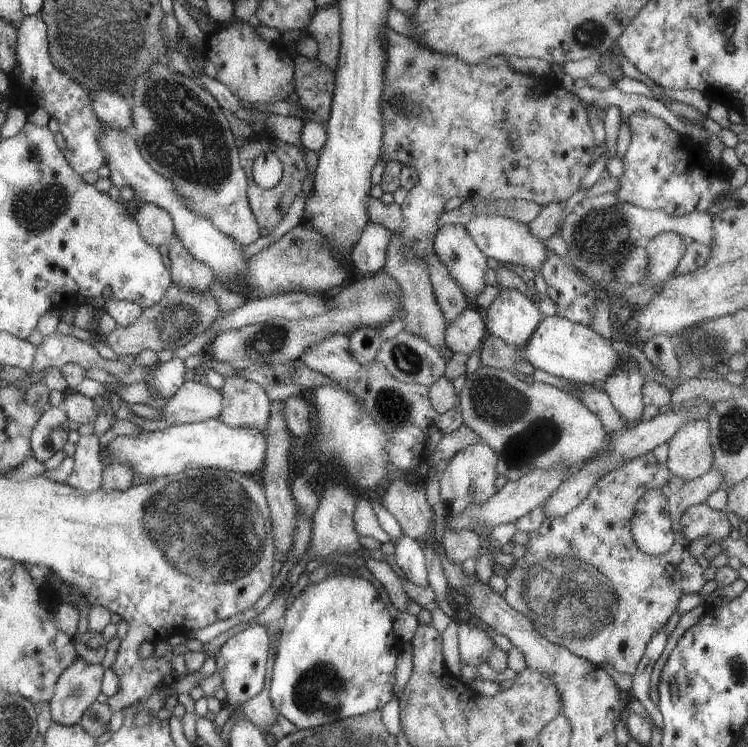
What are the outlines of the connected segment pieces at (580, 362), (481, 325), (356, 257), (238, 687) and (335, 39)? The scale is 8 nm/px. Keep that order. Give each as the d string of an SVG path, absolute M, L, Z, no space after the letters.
M557 315L547 316L542 320L530 342L517 352L535 369L562 379L594 386L603 383L628 362L628 357L622 350L612 348L610 341L600 336L591 326Z
M466 309L452 324L448 324L445 334L446 347L455 355L470 355L484 342L486 322L478 310Z
M370 222L366 224L364 232L360 234L360 240L352 246L349 260L362 274L370 275L385 269L386 255L389 251L390 240L394 232L382 226Z
M250 627L234 634L222 644L222 648L215 656L217 673L222 678L222 687L226 691L227 702L238 706L262 692L266 676L266 662L268 660L268 636L260 627Z
M330 4L330 6L326 6L326 8L317 8L317 14L306 29L306 32L311 35L313 40L316 40L316 44L318 44L318 62L324 64L324 66L328 66L328 68L332 68L335 73L338 70L338 60L340 56L340 24L341 18L339 6L337 4Z

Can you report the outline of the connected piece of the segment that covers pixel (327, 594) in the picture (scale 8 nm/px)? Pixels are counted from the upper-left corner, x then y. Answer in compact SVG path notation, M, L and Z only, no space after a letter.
M331 574L320 583L308 584L281 618L270 695L274 708L298 729L318 726L381 710L392 700L398 644L392 616L376 586L361 576Z

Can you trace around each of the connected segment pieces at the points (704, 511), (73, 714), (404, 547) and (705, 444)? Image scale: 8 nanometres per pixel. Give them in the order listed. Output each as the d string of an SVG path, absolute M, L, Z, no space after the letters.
M706 503L694 505L680 520L680 532L690 542L704 537L726 538L732 527L723 510L712 510Z
M79 657L62 672L53 699L49 701L52 723L74 726L80 723L86 708L101 694L105 670L101 664L88 664Z
M407 535L398 539L395 544L396 565L404 572L404 576L412 584L426 588L429 586L428 569L424 550L420 548L420 542Z
M706 420L686 424L669 445L669 469L674 476L694 480L713 467L712 429Z

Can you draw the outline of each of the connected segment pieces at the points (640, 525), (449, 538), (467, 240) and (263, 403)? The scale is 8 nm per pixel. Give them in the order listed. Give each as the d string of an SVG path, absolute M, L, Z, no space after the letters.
M660 490L642 496L633 516L633 536L638 548L648 556L665 554L674 545L668 500Z
M448 530L444 536L443 548L446 552L446 558L454 564L463 564L467 559L473 558L477 562L477 558L481 556L482 539L478 533L472 530Z
M446 224L439 228L434 249L440 261L470 298L476 303L486 284L487 257L474 244L466 226L462 224Z
M230 376L222 386L222 412L219 419L230 427L252 426L265 432L270 422L270 398L265 388L241 376Z

